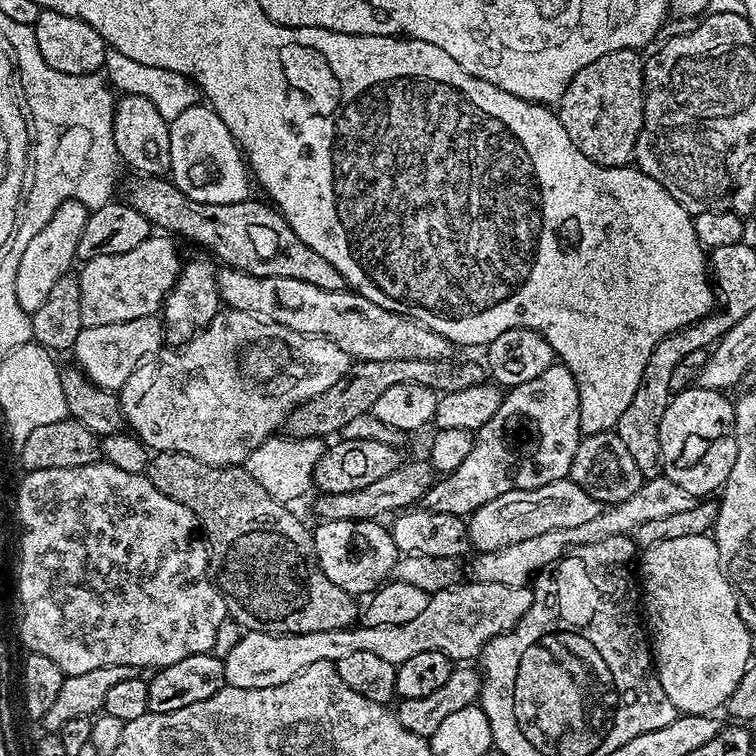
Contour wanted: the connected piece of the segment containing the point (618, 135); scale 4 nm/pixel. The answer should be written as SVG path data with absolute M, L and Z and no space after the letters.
M635 48L614 50L610 54L602 54L602 58L590 62L590 66L582 66L578 74L566 86L562 98L558 101L560 124L570 134L570 142L582 150L590 162L601 164L604 168L622 168L633 163L636 155L638 134L644 121L644 60Z

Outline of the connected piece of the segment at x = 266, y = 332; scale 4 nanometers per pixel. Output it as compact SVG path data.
M225 307L210 322L210 326L203 328L190 342L179 346L168 346L156 353L155 356L145 360L126 378L126 382L118 390L120 408L124 411L124 419L127 427L134 433L136 439L148 450L157 452L177 452L186 454L190 458L198 458L204 464L215 468L235 468L243 465L250 458L252 451L257 450L269 437L275 437L285 427L287 418L299 404L304 404L310 398L321 396L334 382L338 382L343 376L348 375L354 361L351 356L342 350L330 338L325 336L308 336L305 332L290 330L281 324L275 324L273 320L266 320L263 316L257 316L255 312L243 312L237 308Z

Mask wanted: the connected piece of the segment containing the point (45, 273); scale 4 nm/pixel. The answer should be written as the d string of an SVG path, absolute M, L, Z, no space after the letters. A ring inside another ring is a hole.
M77 200L62 202L62 206L58 206L54 212L54 218L50 218L50 222L46 222L46 226L42 226L34 238L30 238L30 246L26 246L22 262L18 262L18 270L14 274L14 294L18 306L22 306L24 312L36 312L38 306L46 302L58 278L73 271L72 264L77 263L78 238L82 238L82 230L86 230L89 211L85 204Z

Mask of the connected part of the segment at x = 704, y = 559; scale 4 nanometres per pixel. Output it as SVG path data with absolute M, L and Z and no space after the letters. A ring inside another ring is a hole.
M711 535L670 538L670 542L658 542L643 549L638 576L642 588L644 584L642 612L650 633L656 676L662 690L666 690L666 698L674 702L676 711L680 714L707 716L715 713L715 708L723 709L753 659L754 638L738 610L736 591L732 589L732 583L720 564L715 539Z

